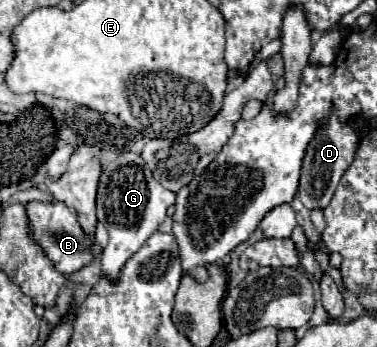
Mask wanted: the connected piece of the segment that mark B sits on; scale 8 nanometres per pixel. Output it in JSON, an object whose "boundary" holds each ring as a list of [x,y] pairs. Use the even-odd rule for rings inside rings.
{"boundary":[[[31,202],[31,204],[27,204],[27,212],[31,218],[31,232],[33,232],[35,240],[45,250],[45,254],[55,262],[55,268],[59,272],[73,274],[73,272],[77,272],[93,262],[95,238],[79,226],[75,214],[63,202],[55,202],[55,204]]]}

